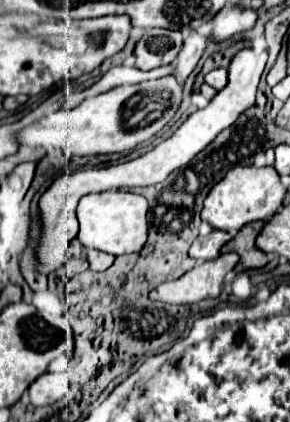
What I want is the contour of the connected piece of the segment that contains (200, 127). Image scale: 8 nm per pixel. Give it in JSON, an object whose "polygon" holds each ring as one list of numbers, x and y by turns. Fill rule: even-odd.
{"polygon":[[243,48,239,50,227,72,229,72,229,82,223,90,217,92,217,96,201,110,193,112,167,140,157,144,153,150,147,154,123,162,117,166,109,168,87,168,87,170,75,170,75,172,65,172,59,176,47,192,39,200,39,210,41,210,41,234,39,234,39,246,35,252,35,268,39,274,49,276,51,272,63,268,69,260,67,248,69,242,77,236,77,218,75,218,75,208,81,196,93,194,93,192,107,192,107,190,117,190,117,188,133,188,133,186,151,186,161,180,165,180,173,170,187,166,207,144,211,144,225,128,229,128,241,112,245,112,249,106,255,104,255,92,259,78,265,70,267,64,267,50,253,50,253,48]]}

